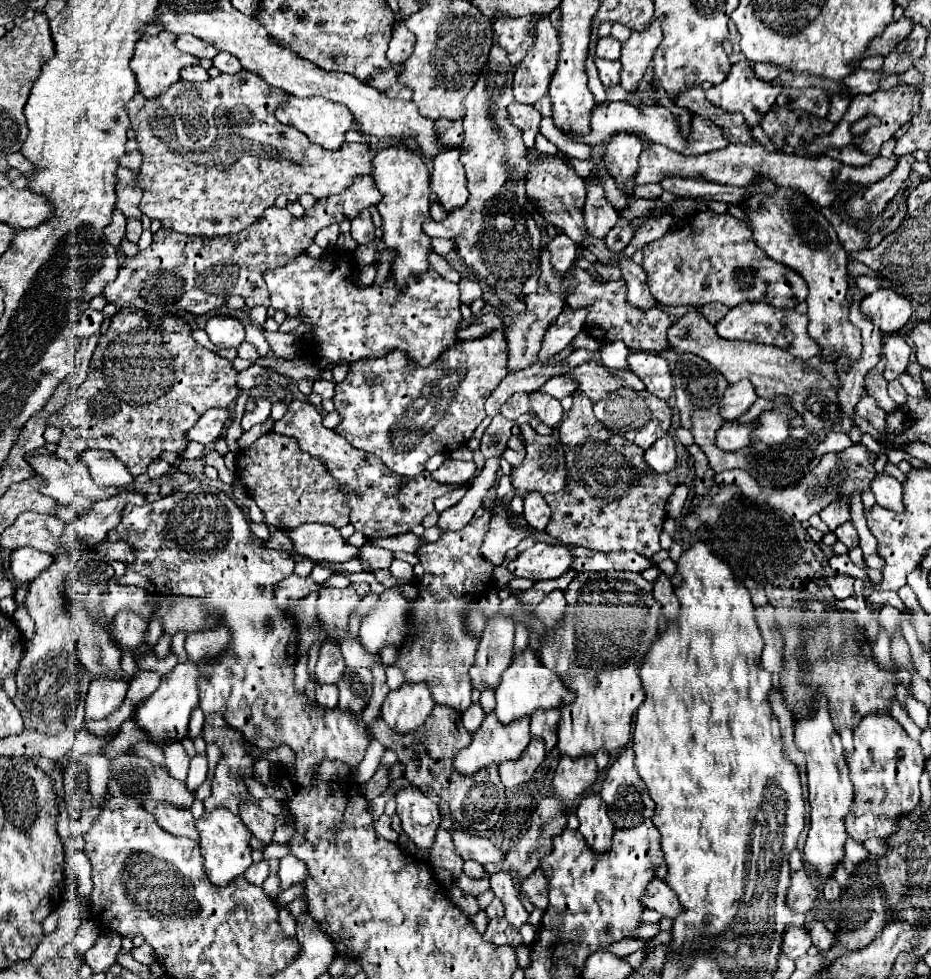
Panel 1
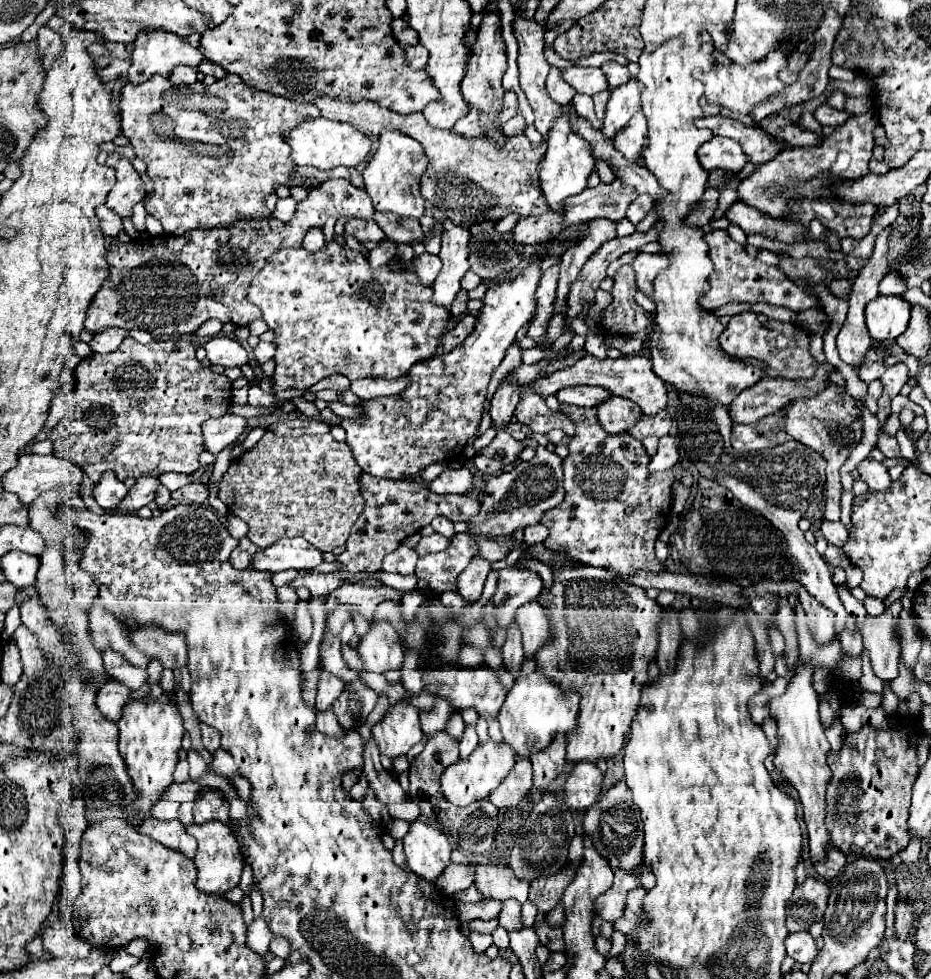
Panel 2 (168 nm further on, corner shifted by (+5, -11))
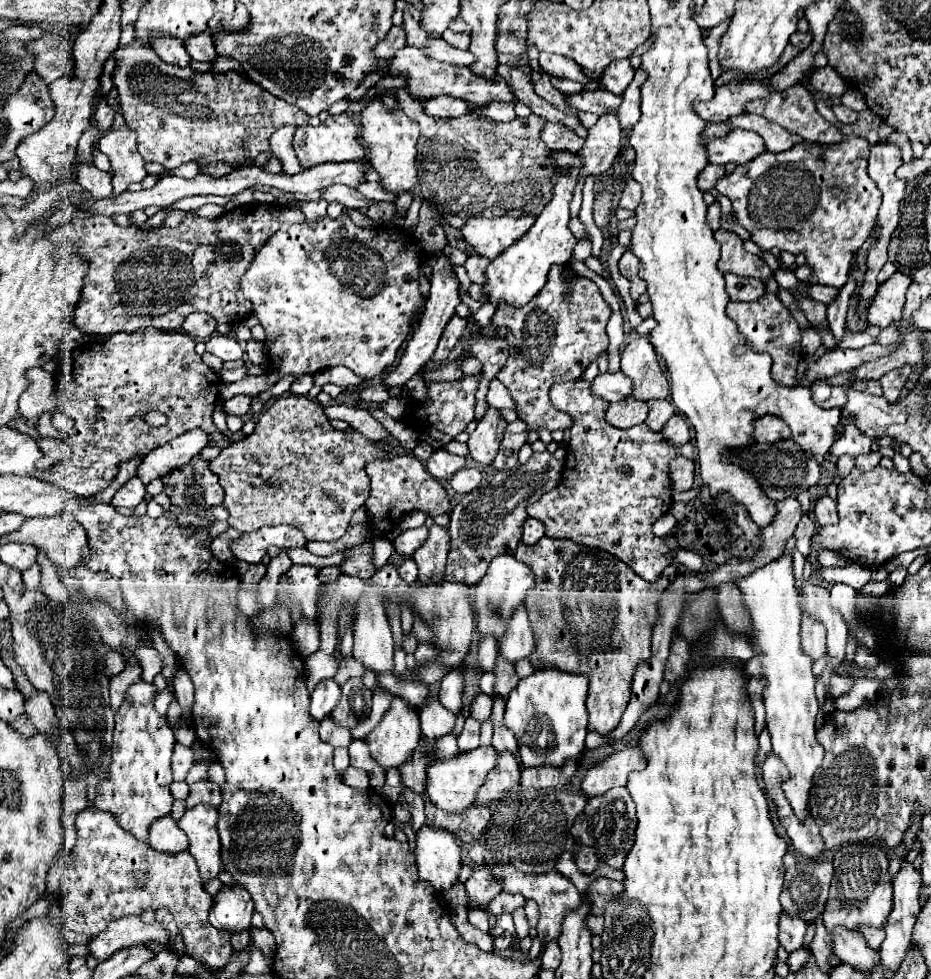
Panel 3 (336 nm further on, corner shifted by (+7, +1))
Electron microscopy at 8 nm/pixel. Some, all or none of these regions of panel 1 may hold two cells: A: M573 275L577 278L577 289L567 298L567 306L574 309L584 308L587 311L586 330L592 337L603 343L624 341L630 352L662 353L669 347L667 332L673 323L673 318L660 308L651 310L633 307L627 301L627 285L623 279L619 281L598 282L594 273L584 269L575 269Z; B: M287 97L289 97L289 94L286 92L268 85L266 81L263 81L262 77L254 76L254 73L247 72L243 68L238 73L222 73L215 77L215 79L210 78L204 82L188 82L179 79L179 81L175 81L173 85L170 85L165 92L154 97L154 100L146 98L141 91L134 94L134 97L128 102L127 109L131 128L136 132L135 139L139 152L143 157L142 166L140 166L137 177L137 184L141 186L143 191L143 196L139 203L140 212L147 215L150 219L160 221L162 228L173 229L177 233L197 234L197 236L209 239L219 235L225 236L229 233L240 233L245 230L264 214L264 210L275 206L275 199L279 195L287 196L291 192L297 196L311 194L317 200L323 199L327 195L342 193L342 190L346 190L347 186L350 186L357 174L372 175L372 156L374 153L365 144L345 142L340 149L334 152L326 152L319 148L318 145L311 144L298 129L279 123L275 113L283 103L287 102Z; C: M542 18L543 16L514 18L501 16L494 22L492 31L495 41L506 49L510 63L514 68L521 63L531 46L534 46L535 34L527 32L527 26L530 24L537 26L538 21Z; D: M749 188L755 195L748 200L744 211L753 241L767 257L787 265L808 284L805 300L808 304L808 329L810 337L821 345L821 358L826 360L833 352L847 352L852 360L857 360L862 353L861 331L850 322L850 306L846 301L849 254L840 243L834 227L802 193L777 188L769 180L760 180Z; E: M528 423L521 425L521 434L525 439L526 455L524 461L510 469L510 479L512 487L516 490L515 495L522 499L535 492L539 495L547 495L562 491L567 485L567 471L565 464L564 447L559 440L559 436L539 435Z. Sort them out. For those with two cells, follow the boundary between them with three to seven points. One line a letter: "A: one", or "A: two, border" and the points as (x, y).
A: one
B: one
C: one
D: one
E: one

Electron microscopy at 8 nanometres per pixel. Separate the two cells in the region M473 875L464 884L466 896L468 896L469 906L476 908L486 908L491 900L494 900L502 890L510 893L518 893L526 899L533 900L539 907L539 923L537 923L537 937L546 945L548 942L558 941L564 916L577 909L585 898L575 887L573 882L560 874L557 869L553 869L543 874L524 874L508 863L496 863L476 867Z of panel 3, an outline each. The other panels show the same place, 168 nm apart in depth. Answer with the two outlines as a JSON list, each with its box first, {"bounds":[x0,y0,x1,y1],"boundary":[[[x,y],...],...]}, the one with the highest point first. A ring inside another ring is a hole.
[{"bounds":[488,863,585,945],"boundary":[[[496,863],[488,866],[502,881],[501,887],[503,891],[510,893],[518,893],[526,899],[533,900],[539,907],[539,923],[537,923],[537,937],[546,945],[548,942],[558,941],[560,937],[561,926],[563,925],[564,916],[577,909],[585,898],[575,887],[573,882],[560,874],[557,869],[553,869],[543,874],[524,874],[508,863]]]},{"bounds":[464,865,502,908],"boundary":[[[487,865],[474,868],[472,874],[464,884],[469,906],[486,908],[502,892],[502,881]]]}]

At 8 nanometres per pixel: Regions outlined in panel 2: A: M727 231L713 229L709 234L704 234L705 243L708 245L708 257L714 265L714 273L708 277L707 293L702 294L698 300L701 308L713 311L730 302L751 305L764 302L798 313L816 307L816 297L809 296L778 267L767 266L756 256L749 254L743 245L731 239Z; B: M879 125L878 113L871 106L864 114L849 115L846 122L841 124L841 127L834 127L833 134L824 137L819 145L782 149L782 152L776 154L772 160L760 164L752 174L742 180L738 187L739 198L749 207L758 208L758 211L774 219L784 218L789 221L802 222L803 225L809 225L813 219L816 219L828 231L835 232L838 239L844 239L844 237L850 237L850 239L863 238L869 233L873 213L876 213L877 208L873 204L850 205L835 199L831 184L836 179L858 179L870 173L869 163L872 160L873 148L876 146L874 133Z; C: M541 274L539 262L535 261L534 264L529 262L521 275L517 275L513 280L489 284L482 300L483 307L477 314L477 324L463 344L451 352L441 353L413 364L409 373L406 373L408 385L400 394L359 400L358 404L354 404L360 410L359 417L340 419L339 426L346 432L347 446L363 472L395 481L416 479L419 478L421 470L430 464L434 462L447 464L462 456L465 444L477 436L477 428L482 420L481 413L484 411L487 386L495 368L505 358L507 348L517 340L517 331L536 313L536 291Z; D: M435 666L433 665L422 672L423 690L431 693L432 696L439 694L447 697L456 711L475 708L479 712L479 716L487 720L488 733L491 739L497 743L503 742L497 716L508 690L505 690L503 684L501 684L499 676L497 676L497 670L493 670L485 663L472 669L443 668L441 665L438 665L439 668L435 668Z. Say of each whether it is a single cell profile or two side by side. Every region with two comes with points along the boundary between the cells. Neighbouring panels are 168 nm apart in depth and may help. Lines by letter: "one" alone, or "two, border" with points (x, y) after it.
A: one
B: one
C: one
D: one

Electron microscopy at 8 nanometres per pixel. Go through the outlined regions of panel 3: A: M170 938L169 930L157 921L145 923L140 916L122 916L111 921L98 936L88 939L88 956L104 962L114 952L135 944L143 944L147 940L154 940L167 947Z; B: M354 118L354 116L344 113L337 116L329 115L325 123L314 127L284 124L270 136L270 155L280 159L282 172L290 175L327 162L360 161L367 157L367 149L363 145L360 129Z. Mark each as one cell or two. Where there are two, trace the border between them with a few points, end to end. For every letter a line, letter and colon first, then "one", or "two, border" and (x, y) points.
A: one
B: two, border (297, 127), (291, 144), (302, 169)

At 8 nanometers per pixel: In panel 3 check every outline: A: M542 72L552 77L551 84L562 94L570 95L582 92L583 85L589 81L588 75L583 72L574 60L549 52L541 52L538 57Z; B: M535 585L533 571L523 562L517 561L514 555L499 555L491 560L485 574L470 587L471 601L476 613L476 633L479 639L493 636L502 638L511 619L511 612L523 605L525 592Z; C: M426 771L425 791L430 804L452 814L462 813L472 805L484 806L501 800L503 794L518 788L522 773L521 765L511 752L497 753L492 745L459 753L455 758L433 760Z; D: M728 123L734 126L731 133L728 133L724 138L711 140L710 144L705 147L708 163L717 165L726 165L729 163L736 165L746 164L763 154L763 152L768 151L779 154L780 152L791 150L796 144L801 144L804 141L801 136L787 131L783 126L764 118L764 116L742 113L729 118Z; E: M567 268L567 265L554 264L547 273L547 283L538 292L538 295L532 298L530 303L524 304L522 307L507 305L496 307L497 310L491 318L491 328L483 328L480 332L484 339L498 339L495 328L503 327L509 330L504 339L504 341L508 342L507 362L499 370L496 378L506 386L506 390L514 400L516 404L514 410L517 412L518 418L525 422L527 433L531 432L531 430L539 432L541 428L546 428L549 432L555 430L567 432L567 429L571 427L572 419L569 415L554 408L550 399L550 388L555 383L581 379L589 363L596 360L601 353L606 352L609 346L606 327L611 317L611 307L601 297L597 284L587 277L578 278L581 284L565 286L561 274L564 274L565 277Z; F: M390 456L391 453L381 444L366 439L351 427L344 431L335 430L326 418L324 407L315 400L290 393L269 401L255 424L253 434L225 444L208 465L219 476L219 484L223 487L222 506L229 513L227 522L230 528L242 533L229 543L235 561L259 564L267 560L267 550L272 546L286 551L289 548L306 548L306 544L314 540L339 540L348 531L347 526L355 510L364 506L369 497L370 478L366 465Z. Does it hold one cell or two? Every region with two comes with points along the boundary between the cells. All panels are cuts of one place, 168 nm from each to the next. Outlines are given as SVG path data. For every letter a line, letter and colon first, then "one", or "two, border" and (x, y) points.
A: two, border (552, 77), (565, 77), (582, 85)
B: one
C: two, border (498, 753), (494, 765), (486, 775), (485, 781), (476, 791), (471, 802), (472, 804)
D: two, border (734, 128), (738, 127), (754, 131), (762, 139), (767, 150)
E: one
F: two, border (242, 533), (255, 530), (262, 525), (286, 523), (296, 527), (307, 542)

